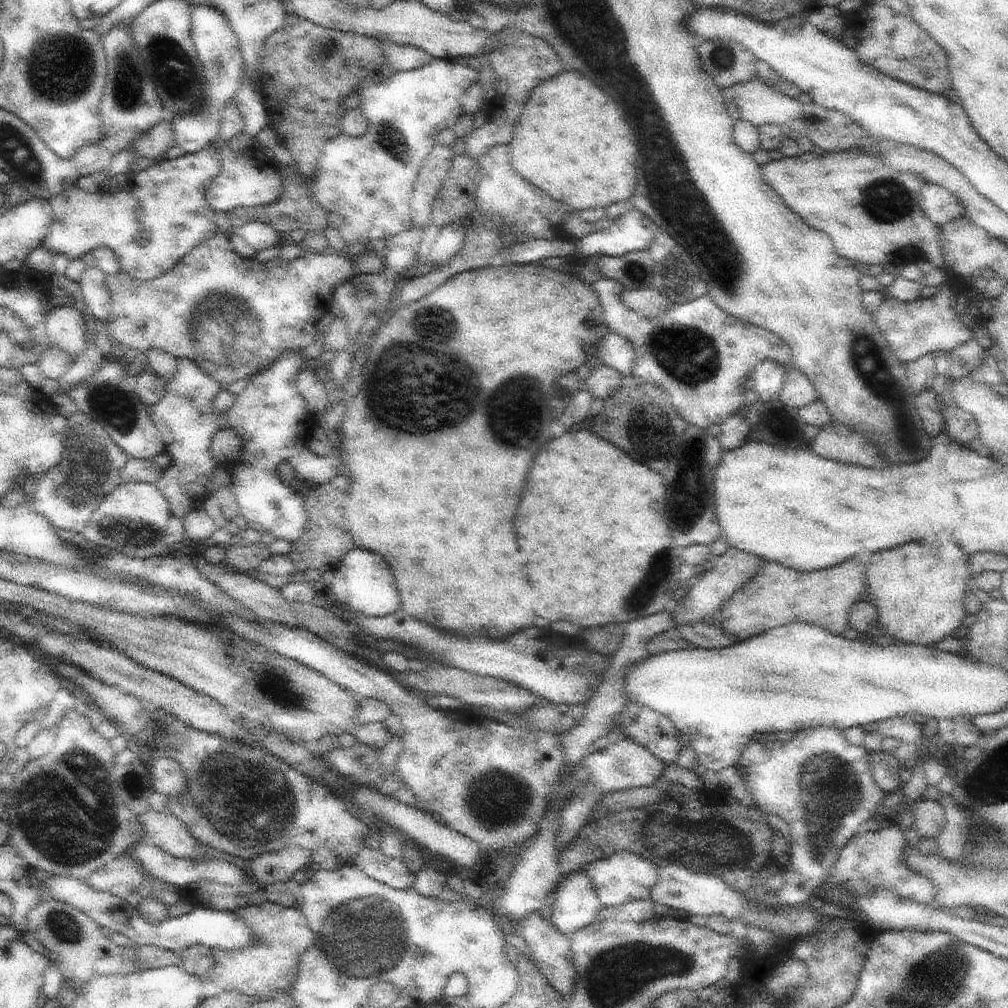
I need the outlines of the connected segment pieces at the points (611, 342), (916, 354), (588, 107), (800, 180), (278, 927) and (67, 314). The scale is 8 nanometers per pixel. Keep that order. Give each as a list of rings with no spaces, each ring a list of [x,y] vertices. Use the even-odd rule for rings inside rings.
[[[611,332],[592,343],[589,347],[590,356],[593,355],[600,365],[608,365],[615,368],[620,374],[632,374],[632,368],[636,364],[636,352],[630,338]]]
[[[948,281],[938,286],[938,292],[931,298],[916,298],[913,302],[901,302],[896,298],[885,298],[874,316],[884,340],[896,358],[904,365],[910,364],[928,354],[944,354],[954,351],[958,346],[975,339],[974,332],[967,328],[956,314],[955,291],[950,289]]]
[[[572,70],[560,72],[557,76],[546,80],[546,82],[536,86],[536,88],[532,90],[532,94],[530,94],[530,98],[528,98],[528,102],[526,102],[526,107],[514,126],[510,152],[514,169],[522,178],[528,180],[528,182],[532,182],[534,186],[546,192],[553,200],[564,202],[577,211],[583,209],[607,209],[610,205],[615,203],[630,203],[636,191],[636,168],[640,150],[637,144],[637,135],[634,134],[632,128],[630,128],[624,110],[622,110],[600,86],[597,86],[590,80],[590,78],[584,77],[582,74]]]
[[[850,150],[850,152],[824,152],[783,157],[766,166],[760,166],[766,182],[776,190],[782,201],[794,214],[798,214],[810,228],[824,232],[833,243],[837,254],[853,264],[880,265],[890,262],[904,267],[920,260],[929,261],[935,268],[944,266],[944,248],[939,227],[922,212],[920,190],[927,182],[914,172],[898,172],[884,166],[878,154]]]
[[[264,900],[262,904],[250,904],[238,910],[238,916],[246,920],[254,938],[250,946],[242,950],[214,949],[214,965],[210,977],[218,991],[240,992],[254,998],[274,998],[278,992],[293,991],[300,969],[300,956],[312,946],[313,932],[299,907],[284,907]]]
[[[70,305],[54,306],[50,310],[46,324],[47,336],[50,338],[51,345],[60,346],[74,359],[84,354],[88,348],[86,336],[89,331],[80,311]]]

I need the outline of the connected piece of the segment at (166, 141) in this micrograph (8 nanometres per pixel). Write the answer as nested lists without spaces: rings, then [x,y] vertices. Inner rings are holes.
[[[167,117],[157,126],[148,130],[134,144],[134,150],[138,156],[153,160],[160,160],[165,157],[166,152],[176,145],[174,132],[172,132],[172,122]]]

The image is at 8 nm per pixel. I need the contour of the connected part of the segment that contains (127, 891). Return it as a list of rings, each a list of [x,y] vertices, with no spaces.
[[[134,844],[130,850],[126,850],[126,854],[120,854],[118,858],[114,858],[99,870],[96,870],[86,880],[90,888],[100,890],[100,892],[108,892],[113,896],[118,896],[126,900],[130,894],[136,894],[141,891],[146,876],[142,872],[142,868],[138,868],[132,858],[130,852],[136,848],[138,844]]]

